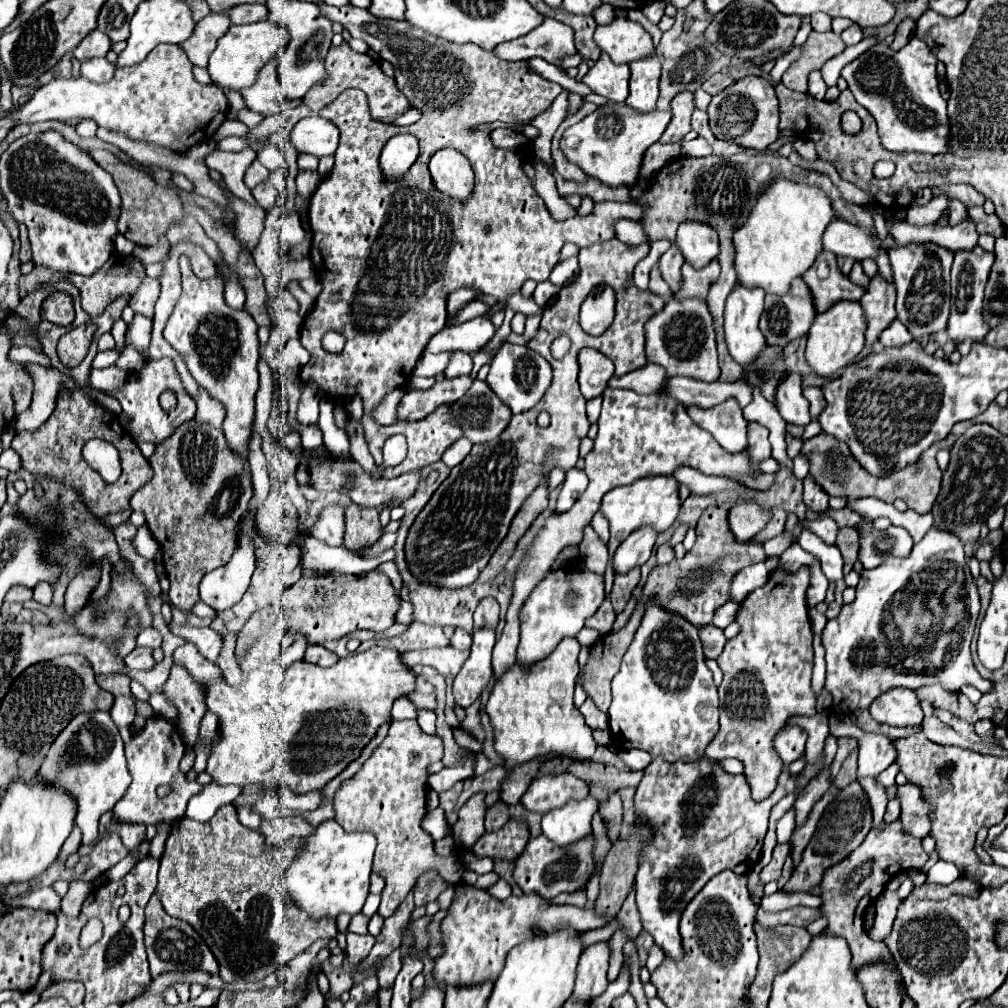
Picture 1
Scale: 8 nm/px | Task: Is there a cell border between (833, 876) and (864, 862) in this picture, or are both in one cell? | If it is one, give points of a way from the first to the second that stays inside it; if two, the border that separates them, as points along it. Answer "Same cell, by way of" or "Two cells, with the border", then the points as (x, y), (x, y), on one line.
Same cell, by way of (849, 867)

